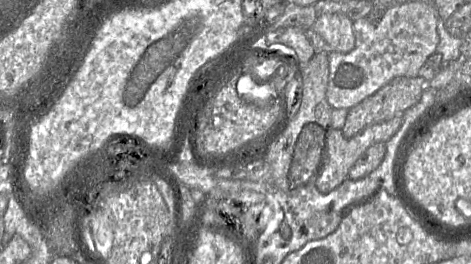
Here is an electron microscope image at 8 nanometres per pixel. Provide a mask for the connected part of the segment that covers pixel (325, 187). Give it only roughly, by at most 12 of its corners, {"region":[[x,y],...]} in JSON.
{"region":[[403,115],[367,126],[352,138],[328,132],[326,165],[315,187],[341,185],[373,144],[386,143]]}

